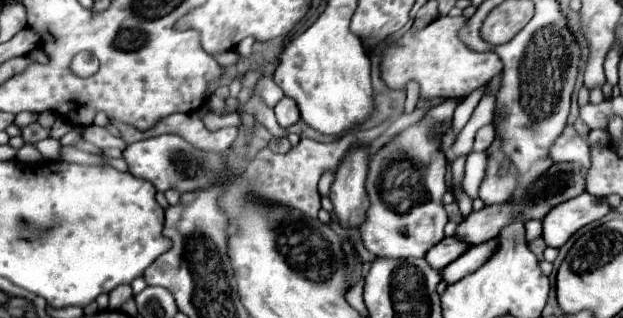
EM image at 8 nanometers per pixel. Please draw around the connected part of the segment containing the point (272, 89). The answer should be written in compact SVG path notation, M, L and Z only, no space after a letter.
M262 77L262 79L258 81L258 85L256 85L254 95L260 95L260 97L266 101L266 105L270 105L270 107L274 107L274 105L284 97L284 93L282 93L280 87L272 81L272 77Z

